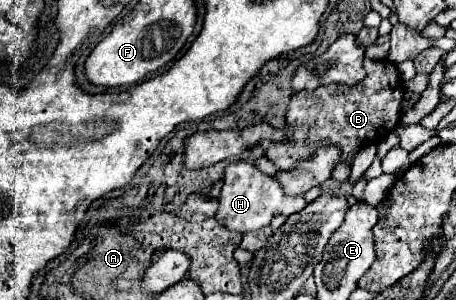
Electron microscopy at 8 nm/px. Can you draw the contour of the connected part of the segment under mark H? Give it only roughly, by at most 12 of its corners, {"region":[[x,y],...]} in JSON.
{"region":[[255,165],[225,167],[215,219],[241,235],[307,205]]}

